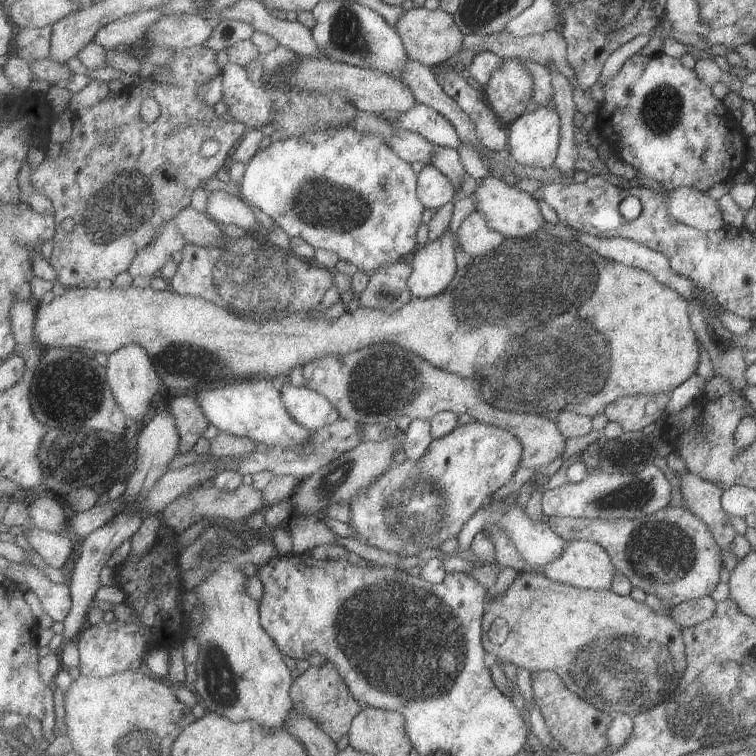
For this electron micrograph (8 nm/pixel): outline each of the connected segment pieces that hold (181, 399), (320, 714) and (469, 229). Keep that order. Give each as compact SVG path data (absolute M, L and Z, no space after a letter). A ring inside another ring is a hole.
M170 394L166 399L172 414L178 420L178 430L180 430L180 448L182 454L190 454L194 446L200 442L204 432L212 426L210 418L204 414L202 405L196 400L195 395L176 396Z
M330 660L325 665L312 665L305 673L302 673L296 679L296 684L292 689L292 698L296 702L298 711L314 718L335 741L346 734L351 734L355 718L364 708L364 705L352 694L344 676L340 674L338 664Z
M476 211L460 228L460 242L470 256L484 256L497 249L505 241L505 235L494 230L484 212Z

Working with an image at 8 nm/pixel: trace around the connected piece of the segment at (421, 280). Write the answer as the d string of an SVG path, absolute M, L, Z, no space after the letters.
M452 228L444 238L416 250L412 261L414 274L409 280L413 294L424 298L444 294L461 269L457 254L456 236Z

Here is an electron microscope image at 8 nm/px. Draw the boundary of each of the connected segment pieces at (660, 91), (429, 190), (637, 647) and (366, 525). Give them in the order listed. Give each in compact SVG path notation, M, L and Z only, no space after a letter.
M636 53L625 60L622 68L616 75L608 78L608 80L604 82L603 90L604 104L601 105L597 114L597 128L605 135L606 142L610 144L612 152L625 163L628 162L628 164L631 164L637 172L644 174L646 178L652 178L652 180L656 180L656 182L662 184L666 190L671 191L680 187L692 187L696 190L706 192L708 188L712 188L712 186L718 184L718 182L732 181L733 178L744 170L744 164L750 156L747 143L748 136L742 133L739 122L736 122L736 120L732 118L730 109L724 105L723 100L714 96L711 86L702 82L696 72L694 72L694 69L686 68L681 63L680 59L669 57L664 55L664 53L649 57Z
M433 164L419 173L419 194L427 208L440 210L448 203L455 202L457 186L444 174L440 168Z
M526 570L518 571L514 582L512 582L507 591L490 601L485 614L484 638L490 660L497 663L511 663L518 668L526 668L530 672L553 670L560 676L570 692L583 698L598 710L609 715L624 713L634 718L636 714L640 714L644 710L650 710L656 704L668 700L674 694L678 684L680 684L680 678L682 678L682 674L686 670L687 654L684 640L682 640L682 628L683 626L680 626L676 620L672 620L669 614L658 614L650 609L645 602L636 601L630 596L622 596L611 590L581 589L566 583L554 582L544 574Z
M477 421L459 425L452 434L436 438L422 460L410 460L408 457L402 464L394 464L392 470L378 478L370 488L360 490L360 494L351 501L350 526L358 530L358 540L362 543L387 550L389 553L396 552L402 557L430 557L440 553L446 540L459 538L466 524L486 504L490 494L494 494L500 486L512 480L521 465L521 457L521 442L509 430Z

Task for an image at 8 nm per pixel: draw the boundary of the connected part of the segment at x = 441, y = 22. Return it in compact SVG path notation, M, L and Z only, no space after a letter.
M441 6L436 10L430 10L426 7L414 7L412 10L408 10L400 18L397 29L402 35L409 56L433 68L448 62L452 56L465 50L467 35L462 32L461 26L458 26L455 15L446 12Z

